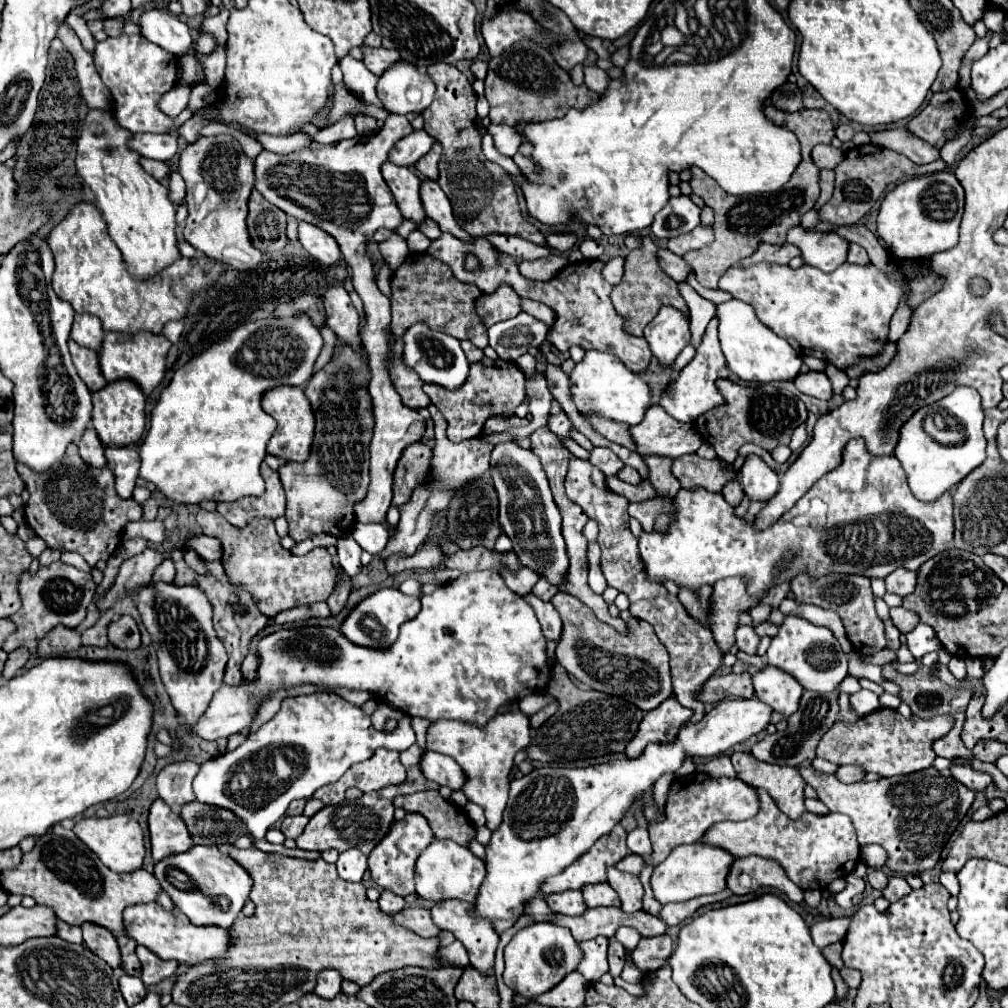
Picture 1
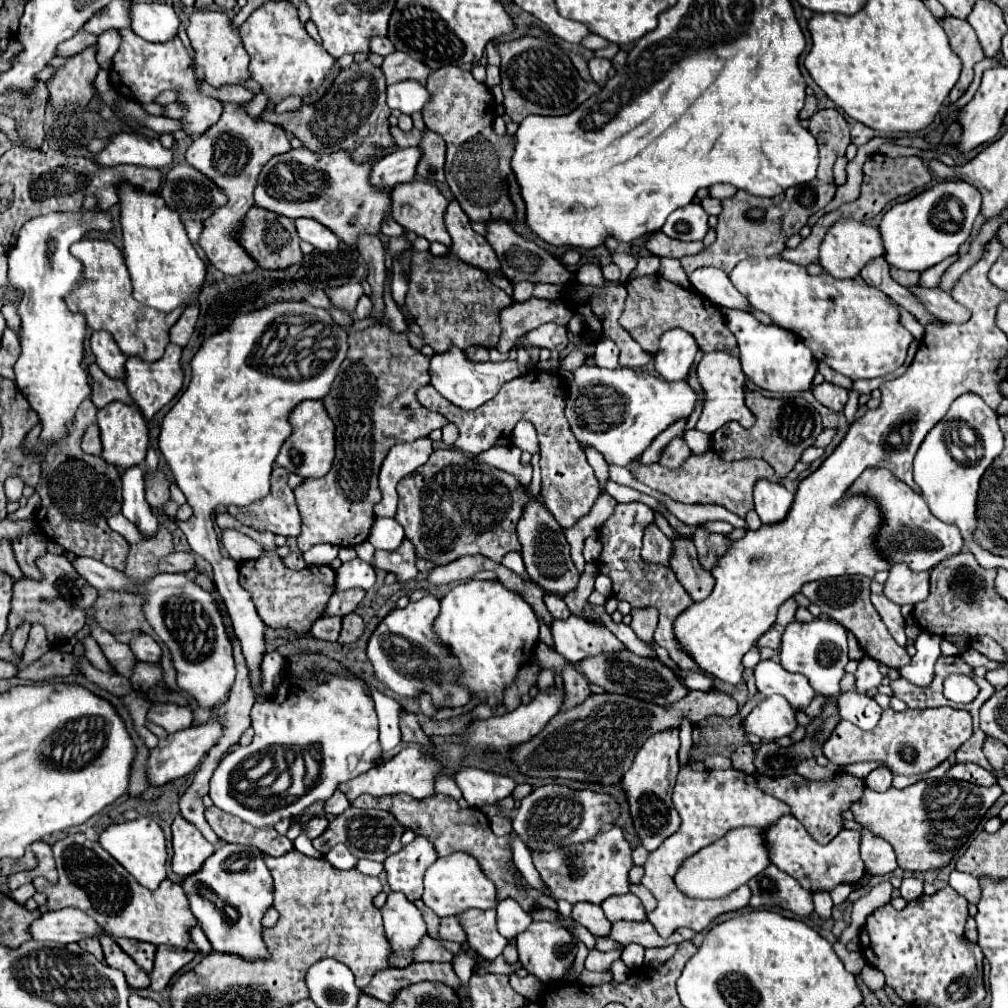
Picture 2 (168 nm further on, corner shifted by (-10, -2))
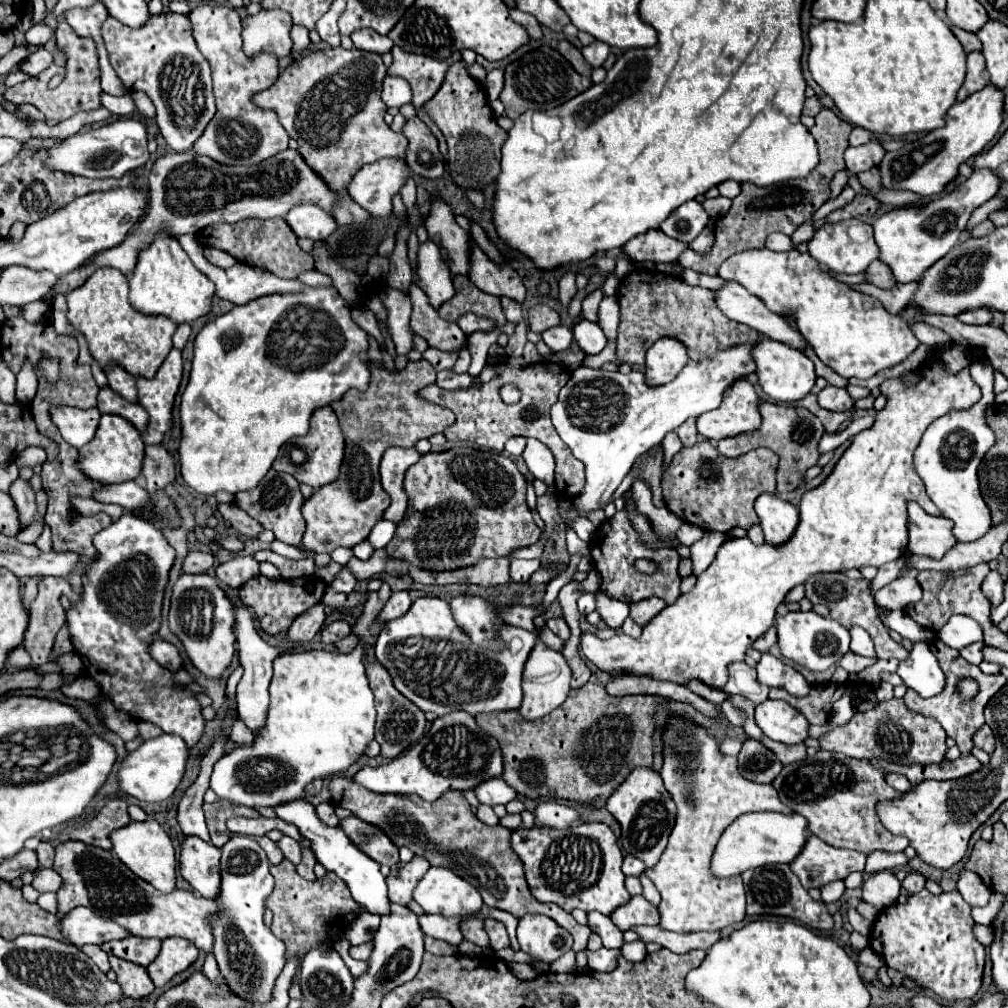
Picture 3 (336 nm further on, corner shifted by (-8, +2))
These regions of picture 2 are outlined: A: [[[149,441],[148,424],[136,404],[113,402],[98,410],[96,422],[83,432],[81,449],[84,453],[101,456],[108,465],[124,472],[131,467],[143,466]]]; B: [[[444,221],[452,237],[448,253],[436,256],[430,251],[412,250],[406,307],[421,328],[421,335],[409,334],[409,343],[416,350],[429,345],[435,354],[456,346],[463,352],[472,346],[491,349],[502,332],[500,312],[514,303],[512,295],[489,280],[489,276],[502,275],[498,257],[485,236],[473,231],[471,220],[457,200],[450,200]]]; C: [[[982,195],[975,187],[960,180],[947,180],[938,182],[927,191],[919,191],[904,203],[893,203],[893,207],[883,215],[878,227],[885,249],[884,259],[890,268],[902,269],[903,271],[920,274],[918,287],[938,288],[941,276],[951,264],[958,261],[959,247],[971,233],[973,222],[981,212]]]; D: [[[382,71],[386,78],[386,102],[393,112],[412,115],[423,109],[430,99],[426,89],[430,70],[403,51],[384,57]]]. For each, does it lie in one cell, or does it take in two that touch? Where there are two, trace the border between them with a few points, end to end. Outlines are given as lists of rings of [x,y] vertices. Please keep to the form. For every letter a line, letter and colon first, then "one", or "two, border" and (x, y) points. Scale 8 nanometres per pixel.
A: two, border (96, 421), (101, 444), (100, 455)
B: two, border (449, 249), (461, 260), (481, 269), (488, 276)
C: two, border (956, 254), (950, 254), (920, 274)
D: two, border (386, 84), (412, 79), (425, 86)

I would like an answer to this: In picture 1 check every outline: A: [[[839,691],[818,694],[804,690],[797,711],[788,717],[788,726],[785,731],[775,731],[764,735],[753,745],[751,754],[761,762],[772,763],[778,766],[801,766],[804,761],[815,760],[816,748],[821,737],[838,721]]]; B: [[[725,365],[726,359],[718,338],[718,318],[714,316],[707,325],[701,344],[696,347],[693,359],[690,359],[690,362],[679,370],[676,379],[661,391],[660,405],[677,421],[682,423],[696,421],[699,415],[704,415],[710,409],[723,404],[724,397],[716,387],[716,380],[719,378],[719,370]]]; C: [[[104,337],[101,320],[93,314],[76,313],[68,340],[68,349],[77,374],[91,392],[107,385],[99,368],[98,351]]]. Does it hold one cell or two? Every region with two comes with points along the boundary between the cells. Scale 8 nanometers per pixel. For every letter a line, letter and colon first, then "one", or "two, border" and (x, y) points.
A: one
B: one
C: two, border (70, 338), (84, 346), (97, 352)

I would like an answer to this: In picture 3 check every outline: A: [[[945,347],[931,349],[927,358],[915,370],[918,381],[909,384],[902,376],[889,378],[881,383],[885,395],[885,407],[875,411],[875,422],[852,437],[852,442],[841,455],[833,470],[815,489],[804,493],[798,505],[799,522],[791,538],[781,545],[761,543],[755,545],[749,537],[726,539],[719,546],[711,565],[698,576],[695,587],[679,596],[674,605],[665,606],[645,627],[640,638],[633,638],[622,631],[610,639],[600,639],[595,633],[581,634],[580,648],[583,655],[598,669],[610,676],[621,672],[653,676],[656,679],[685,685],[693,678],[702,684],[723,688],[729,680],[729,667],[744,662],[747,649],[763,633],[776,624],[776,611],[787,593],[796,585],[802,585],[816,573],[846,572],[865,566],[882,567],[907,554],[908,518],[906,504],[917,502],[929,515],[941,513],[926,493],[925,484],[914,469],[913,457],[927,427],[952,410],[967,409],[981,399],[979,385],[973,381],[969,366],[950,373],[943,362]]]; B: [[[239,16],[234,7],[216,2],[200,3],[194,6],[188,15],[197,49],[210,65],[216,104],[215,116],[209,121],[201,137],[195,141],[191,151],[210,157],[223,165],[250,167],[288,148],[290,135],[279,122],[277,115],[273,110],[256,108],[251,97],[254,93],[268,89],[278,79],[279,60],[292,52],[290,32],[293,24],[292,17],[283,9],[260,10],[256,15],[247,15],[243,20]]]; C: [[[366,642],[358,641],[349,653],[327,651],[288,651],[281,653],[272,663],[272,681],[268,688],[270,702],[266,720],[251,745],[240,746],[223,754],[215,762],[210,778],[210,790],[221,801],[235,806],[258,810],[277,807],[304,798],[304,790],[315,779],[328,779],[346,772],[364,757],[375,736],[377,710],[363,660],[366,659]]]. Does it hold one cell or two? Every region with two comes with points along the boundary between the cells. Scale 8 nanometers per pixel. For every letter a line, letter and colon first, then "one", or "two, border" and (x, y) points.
A: one
B: two, border (242, 20), (241, 47), (243, 52), (250, 59), (258, 53), (268, 52), (278, 60)
C: one

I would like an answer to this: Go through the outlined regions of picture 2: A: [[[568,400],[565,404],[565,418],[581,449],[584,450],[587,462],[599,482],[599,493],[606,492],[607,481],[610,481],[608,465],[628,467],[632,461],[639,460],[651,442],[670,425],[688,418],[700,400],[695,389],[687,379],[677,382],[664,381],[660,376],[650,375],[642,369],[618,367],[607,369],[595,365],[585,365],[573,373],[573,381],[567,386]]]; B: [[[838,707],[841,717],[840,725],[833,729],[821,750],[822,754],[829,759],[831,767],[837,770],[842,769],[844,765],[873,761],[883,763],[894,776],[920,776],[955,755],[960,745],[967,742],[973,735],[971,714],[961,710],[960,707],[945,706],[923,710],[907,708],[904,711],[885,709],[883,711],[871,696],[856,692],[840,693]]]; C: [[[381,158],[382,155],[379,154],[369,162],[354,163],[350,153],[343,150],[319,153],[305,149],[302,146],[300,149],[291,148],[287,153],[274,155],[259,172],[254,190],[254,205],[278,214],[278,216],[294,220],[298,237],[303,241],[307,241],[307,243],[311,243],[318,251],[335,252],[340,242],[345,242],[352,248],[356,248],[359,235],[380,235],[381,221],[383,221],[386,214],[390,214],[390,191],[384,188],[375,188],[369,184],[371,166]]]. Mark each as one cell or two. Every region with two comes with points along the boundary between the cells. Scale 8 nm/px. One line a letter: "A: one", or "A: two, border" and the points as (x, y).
A: two, border (583, 449), (589, 446), (594, 448), (608, 464)
B: two, border (882, 710), (878, 721), (868, 730), (861, 729), (849, 720), (841, 720)
C: two, border (293, 219), (300, 217), (314, 218), (324, 224), (340, 241)

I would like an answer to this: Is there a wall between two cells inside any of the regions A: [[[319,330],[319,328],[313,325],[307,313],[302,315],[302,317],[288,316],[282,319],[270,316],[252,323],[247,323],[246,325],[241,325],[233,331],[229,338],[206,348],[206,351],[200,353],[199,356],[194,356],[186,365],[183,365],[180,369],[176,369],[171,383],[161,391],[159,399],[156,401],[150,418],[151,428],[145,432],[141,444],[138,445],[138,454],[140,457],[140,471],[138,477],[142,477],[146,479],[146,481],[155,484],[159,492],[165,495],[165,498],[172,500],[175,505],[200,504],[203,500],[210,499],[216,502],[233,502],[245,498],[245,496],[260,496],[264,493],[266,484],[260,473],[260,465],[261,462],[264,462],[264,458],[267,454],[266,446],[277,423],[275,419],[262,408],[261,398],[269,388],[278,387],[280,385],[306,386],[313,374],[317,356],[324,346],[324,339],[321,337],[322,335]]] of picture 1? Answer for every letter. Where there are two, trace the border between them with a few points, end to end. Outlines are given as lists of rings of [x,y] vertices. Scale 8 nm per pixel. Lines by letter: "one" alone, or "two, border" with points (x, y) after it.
A: one

